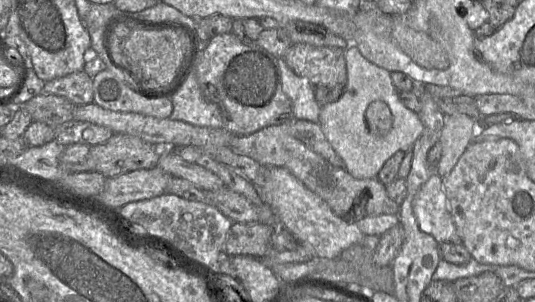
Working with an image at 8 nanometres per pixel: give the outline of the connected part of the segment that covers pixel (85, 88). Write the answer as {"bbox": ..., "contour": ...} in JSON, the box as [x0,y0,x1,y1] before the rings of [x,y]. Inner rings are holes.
{"bbox":[43,70,93,105],"contour":[[[84,70],[45,83],[43,95],[61,96],[75,105],[93,102],[92,79]]]}

